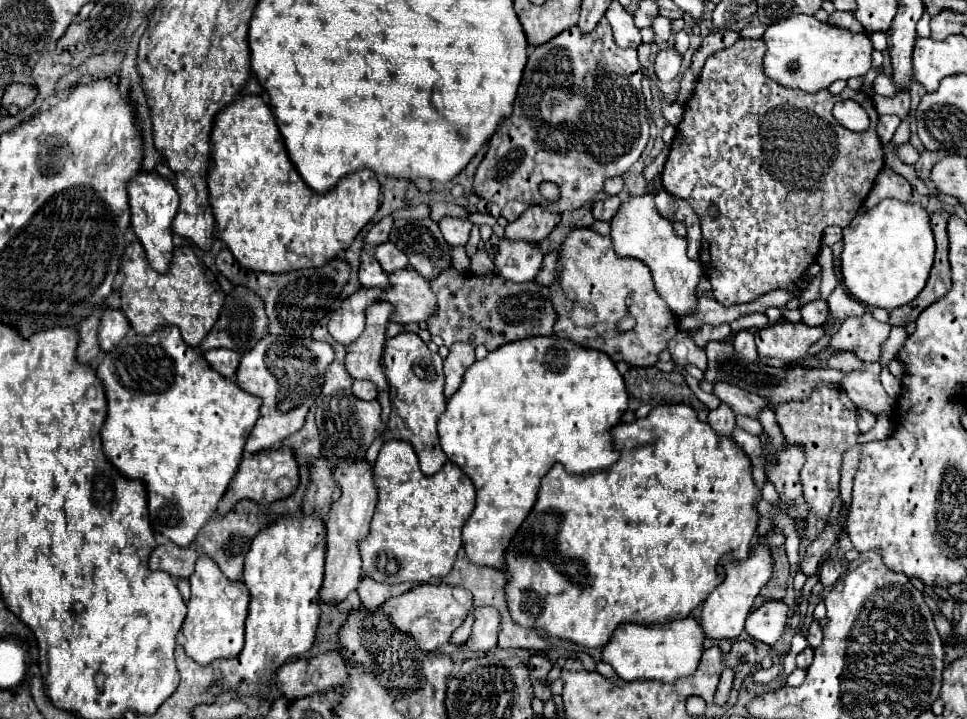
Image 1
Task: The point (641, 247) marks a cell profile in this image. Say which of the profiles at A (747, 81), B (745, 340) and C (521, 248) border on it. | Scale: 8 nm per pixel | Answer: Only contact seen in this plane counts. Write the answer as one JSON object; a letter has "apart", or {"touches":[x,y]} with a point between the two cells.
{"A":{"touches":[662,182]},"B":"apart","C":"apart"}

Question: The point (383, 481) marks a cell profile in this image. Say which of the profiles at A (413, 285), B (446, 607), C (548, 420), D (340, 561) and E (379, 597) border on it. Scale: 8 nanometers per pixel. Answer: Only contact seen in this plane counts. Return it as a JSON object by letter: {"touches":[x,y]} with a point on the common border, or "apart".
{"A":"apart","B":{"touches":[426,582]},"C":{"touches":[475,496]},"D":{"touches":[370,520]},"E":{"touches":[388,583]}}

